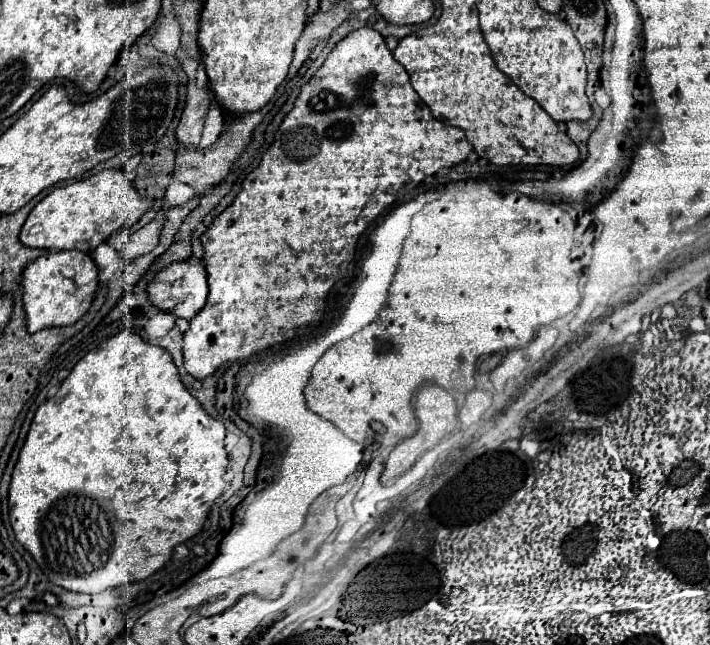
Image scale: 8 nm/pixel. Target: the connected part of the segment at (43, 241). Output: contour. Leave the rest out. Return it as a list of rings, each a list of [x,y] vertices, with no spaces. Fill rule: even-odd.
[[[105,169],[89,179],[81,179],[53,189],[29,213],[19,233],[19,239],[25,247],[53,249],[53,251],[77,249],[91,255],[95,247],[107,241],[111,233],[135,225],[149,207],[151,199],[141,197],[131,187],[121,169]]]

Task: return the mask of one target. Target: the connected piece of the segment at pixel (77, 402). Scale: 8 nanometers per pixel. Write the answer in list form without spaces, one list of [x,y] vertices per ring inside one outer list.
[[[121,331],[119,335],[111,337],[101,349],[89,351],[73,367],[69,377],[61,383],[57,395],[47,399],[43,405],[39,405],[27,441],[19,453],[19,461],[13,469],[13,479],[9,489],[9,517],[15,537],[33,555],[33,559],[39,563],[41,571],[49,577],[49,581],[67,591],[95,595],[107,589],[115,589],[127,581],[143,581],[155,571],[159,571],[171,559],[175,545],[185,543],[201,531],[213,501],[223,493],[225,489],[223,475],[229,463],[223,447],[223,439],[225,439],[225,425],[213,419],[211,415],[207,415],[201,403],[185,389],[169,351],[143,341],[133,331]]]

